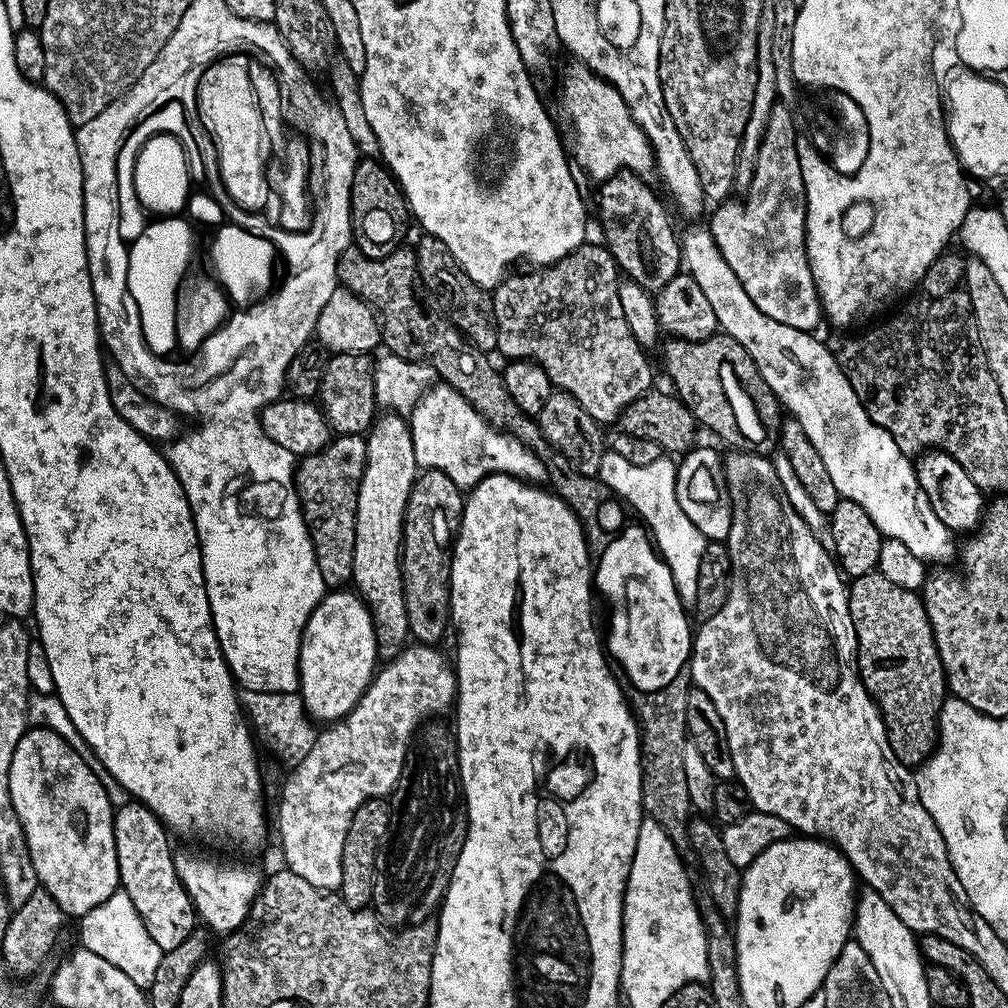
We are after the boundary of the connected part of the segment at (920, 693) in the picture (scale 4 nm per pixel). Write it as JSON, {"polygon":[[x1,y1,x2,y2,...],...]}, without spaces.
{"polygon":[[873,570,855,577,848,588,848,609,856,635,856,669,872,695,898,762,915,769,934,751,940,707,946,699,944,667,934,642,923,599]]}

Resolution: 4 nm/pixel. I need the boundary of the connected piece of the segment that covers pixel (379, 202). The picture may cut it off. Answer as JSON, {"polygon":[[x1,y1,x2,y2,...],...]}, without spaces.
{"polygon":[[364,158,354,170,352,183,352,239,355,247,362,250,371,260,381,260,390,256,405,243,410,213,404,192,396,182,396,177,388,171,379,159]]}

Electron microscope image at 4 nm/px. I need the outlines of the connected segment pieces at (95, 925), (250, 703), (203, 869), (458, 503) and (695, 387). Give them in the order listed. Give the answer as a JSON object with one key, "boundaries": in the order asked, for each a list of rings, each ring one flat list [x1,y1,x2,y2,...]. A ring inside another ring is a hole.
{"boundaries":[[[117,890,102,902,102,906,94,906,86,915,79,917,79,943,86,950,94,950,106,962,118,966,130,982,138,987,147,989,150,982,154,982,154,974,158,970,158,962,162,955,158,942,150,938,146,926,142,926,142,918,138,918,138,910,134,910,134,902,130,902,130,894]],[[239,687,236,697,240,707,244,709,247,719,261,743,266,744,269,752,285,769,292,769,309,754,318,735,313,721,305,710,304,700,296,692,268,692,246,690]],[[180,851,175,853,175,858,178,878,188,891,203,927,213,928,219,934,235,932,240,928,254,898,260,893,262,876,248,864,223,864,220,860,206,860,196,854]],[[429,468,417,475,414,486,410,490,410,498,406,502,404,515,404,533,400,547,400,569,402,570,402,586,406,598,406,618,411,639,418,644,439,645,440,639,450,632,450,566,452,565,452,545,454,533,459,529,460,519,464,513,466,496,461,488,446,474]],[[717,334,705,340,668,338,663,344,664,368,672,379,671,387,703,427,705,424,717,428,724,436,740,432,742,439,760,450,777,447,777,433,782,427,780,402,758,374,758,366,750,354,733,336],[719,412,724,413,716,417]]]}

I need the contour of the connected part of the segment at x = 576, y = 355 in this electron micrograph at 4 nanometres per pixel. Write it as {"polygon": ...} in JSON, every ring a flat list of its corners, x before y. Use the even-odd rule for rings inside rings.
{"polygon":[[625,170,615,172,599,185,600,222,604,226,604,240,613,257,606,249,585,242,556,264,536,266,528,270,532,272,520,272,517,276,505,275,491,293,494,318,497,319,496,347,499,354,508,360,533,360,542,366,553,385,559,391,578,398,578,402,582,402,582,410,602,426,619,421,626,406,653,387,648,356,634,338,626,322,626,314,622,314,622,302,618,302,622,276,616,273,616,264,627,279,638,282,638,286,653,294,664,288,666,282,670,282,670,278,674,278,682,268,682,244,678,232,676,236,663,202,656,197,648,182,645,177]]}

